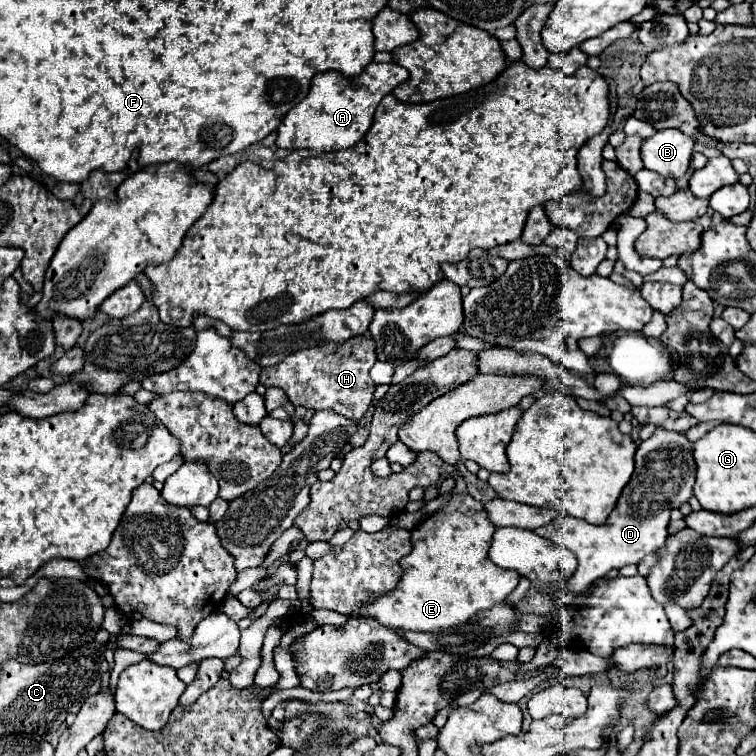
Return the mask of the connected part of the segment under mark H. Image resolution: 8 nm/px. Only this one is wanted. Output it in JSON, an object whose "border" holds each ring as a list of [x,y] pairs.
{"border":[[[351,337],[343,343],[321,343],[287,355],[279,365],[263,367],[259,383],[283,389],[293,407],[301,405],[313,411],[331,409],[347,419],[359,421],[373,401],[375,383],[369,377],[369,369],[375,361],[375,341],[371,337]]]}

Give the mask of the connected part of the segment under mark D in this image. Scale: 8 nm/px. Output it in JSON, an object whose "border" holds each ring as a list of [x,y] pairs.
{"border":[[[657,427],[655,433],[639,445],[635,453],[635,473],[625,485],[619,503],[605,525],[591,525],[571,515],[561,515],[553,523],[555,533],[551,539],[557,545],[571,549],[579,561],[575,575],[563,585],[567,591],[585,591],[611,569],[621,569],[631,563],[637,565],[647,553],[665,545],[671,509],[687,503],[693,495],[695,459],[691,449],[693,443],[683,433]]]}

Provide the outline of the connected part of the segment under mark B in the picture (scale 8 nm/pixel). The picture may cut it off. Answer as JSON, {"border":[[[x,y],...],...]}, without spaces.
{"border":[[[677,129],[657,131],[641,145],[643,167],[659,173],[661,177],[679,179],[689,167],[693,145],[695,141]]]}

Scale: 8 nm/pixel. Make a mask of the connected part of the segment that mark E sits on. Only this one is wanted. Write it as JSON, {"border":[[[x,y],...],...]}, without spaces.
{"border":[[[469,493],[453,495],[439,511],[427,517],[411,531],[413,551],[401,559],[403,577],[395,591],[385,597],[375,597],[367,607],[361,609],[361,617],[373,617],[389,629],[415,629],[415,631],[445,631],[451,627],[465,625],[479,609],[491,609],[503,603],[505,597],[519,585],[519,573],[497,567],[487,551],[493,537],[495,525],[489,521],[485,505],[473,499]]]}

